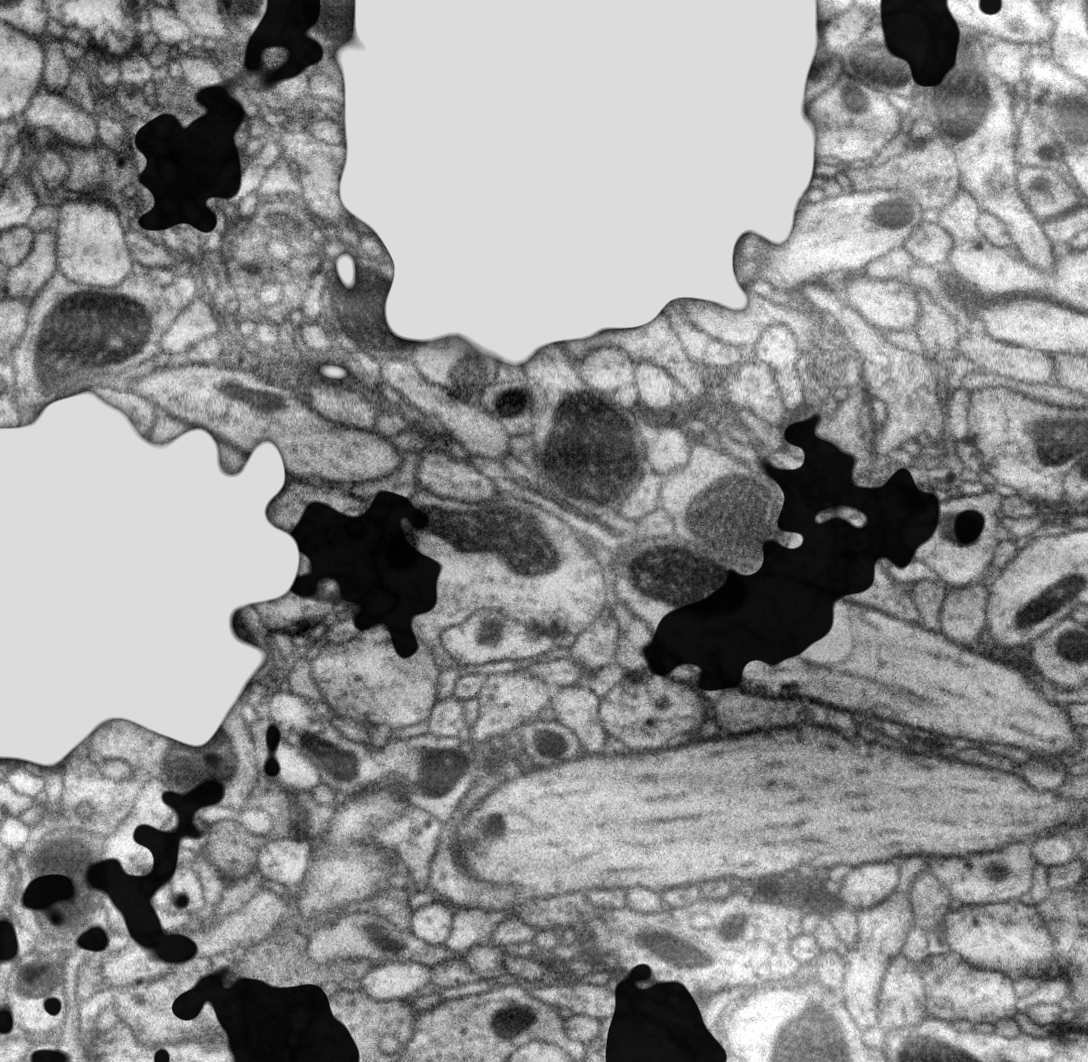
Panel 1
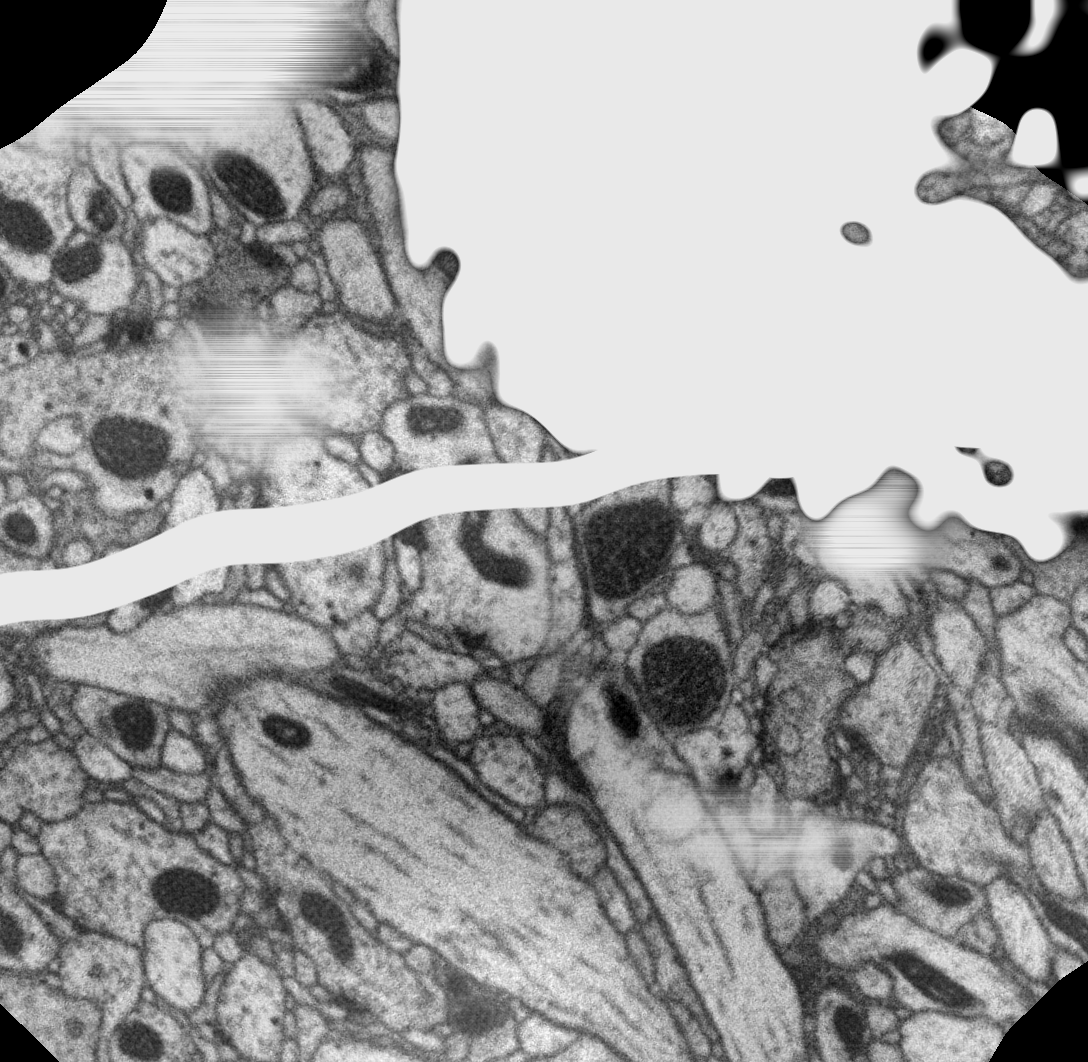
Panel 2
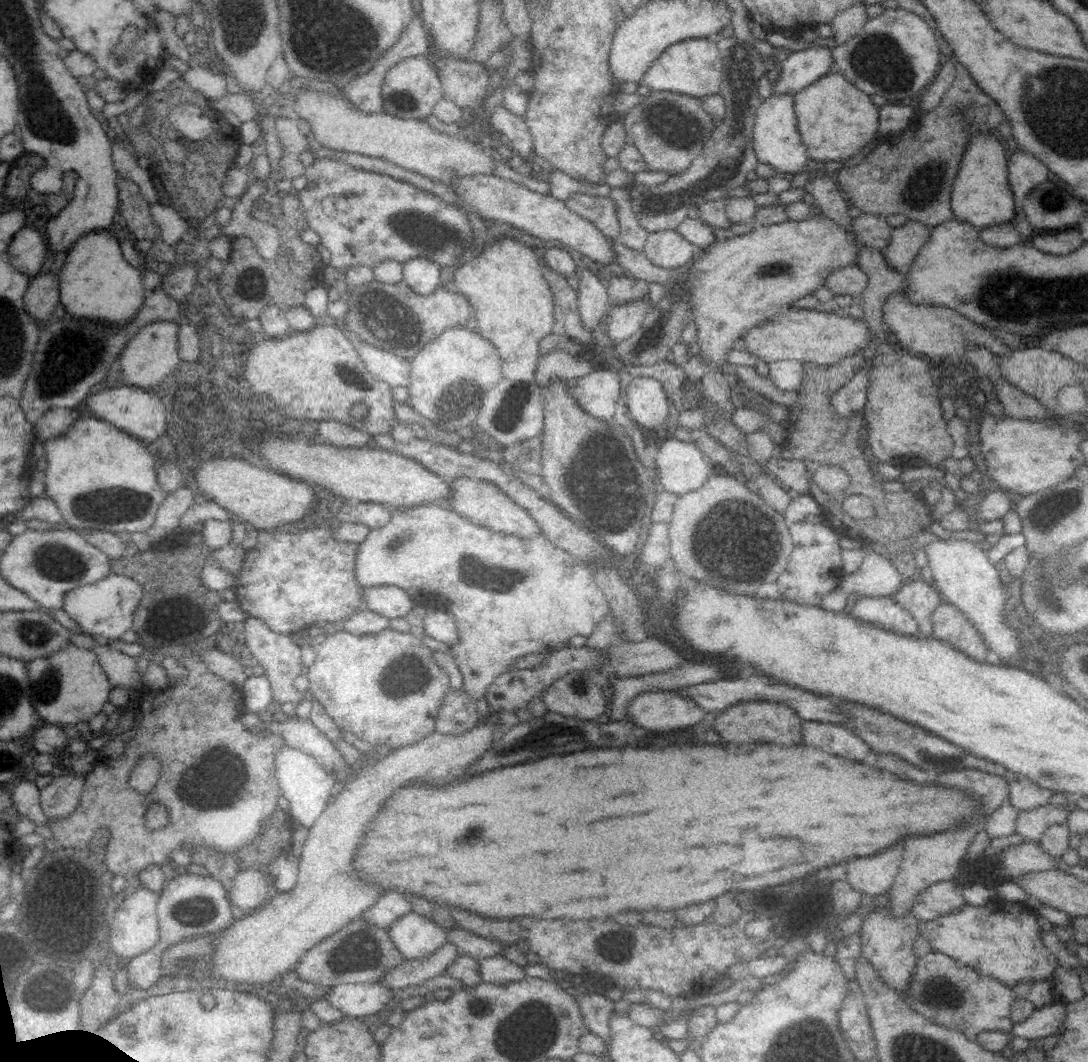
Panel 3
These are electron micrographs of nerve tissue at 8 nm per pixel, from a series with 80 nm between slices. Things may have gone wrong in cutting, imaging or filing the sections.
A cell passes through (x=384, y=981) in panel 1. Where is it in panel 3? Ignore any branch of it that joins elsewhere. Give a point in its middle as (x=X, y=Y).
(x=355, y=1001)

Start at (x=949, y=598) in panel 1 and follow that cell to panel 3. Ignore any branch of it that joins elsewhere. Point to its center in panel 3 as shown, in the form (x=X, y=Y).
(x=949, y=625)

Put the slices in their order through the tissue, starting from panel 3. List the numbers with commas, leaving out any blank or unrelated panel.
3, 2, 1

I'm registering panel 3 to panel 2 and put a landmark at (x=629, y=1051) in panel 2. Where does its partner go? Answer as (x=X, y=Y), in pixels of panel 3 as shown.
(x=949, y=832)

